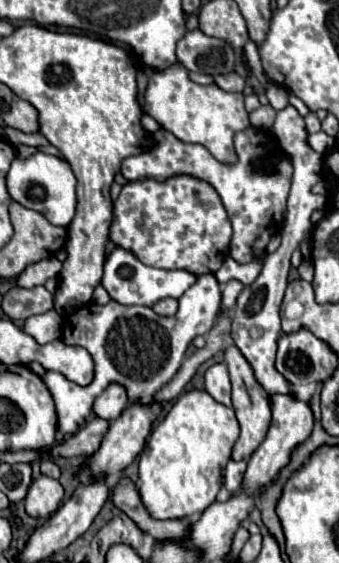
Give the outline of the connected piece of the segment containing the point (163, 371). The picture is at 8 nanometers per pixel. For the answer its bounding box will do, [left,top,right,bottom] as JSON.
[43,274,221,434]

